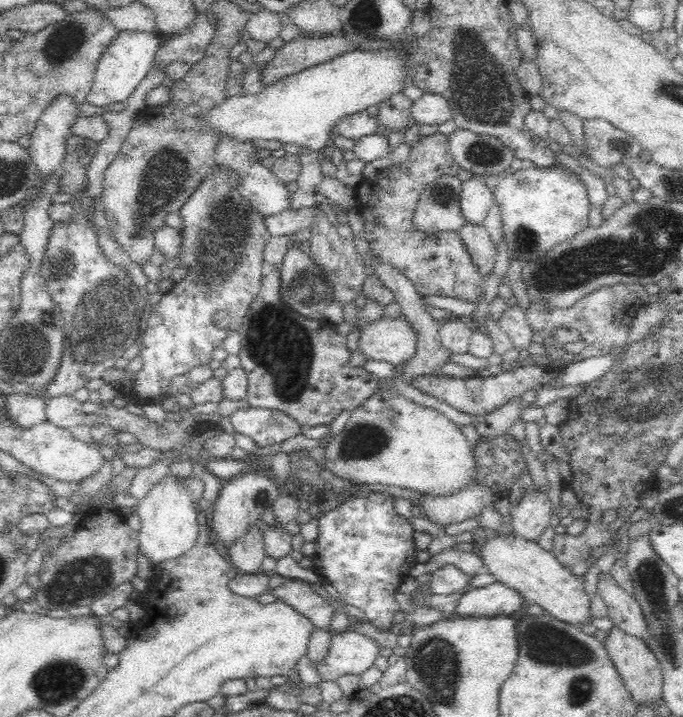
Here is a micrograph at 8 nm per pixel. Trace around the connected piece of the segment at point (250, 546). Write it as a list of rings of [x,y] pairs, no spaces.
[[[256,525],[250,526],[244,537],[236,540],[225,555],[234,571],[238,570],[237,573],[258,574],[266,556],[263,533]]]

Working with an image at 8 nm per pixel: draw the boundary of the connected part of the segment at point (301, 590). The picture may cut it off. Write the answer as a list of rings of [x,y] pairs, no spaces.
[[[287,579],[284,584],[271,592],[277,598],[294,607],[305,616],[315,628],[327,630],[334,614],[333,604],[319,596],[305,581]]]

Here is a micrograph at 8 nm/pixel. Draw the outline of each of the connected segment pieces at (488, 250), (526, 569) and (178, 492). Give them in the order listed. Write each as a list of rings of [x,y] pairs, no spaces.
[[[464,223],[458,230],[464,247],[469,251],[472,261],[476,263],[482,279],[486,278],[496,263],[496,248],[490,233],[482,225]]]
[[[500,534],[477,546],[476,551],[485,570],[495,578],[495,583],[518,592],[527,604],[538,605],[545,614],[572,626],[580,628],[581,624],[590,624],[593,618],[590,614],[591,600],[584,591],[583,579],[572,574],[552,552],[542,549],[538,543]]]
[[[169,475],[162,478],[158,485],[155,485],[145,498],[138,502],[136,513],[140,522],[140,530],[137,532],[137,542],[139,543],[139,552],[152,562],[166,562],[186,554],[191,546],[194,546],[199,534],[199,525],[197,524],[197,508],[188,488],[178,481],[175,476]]]

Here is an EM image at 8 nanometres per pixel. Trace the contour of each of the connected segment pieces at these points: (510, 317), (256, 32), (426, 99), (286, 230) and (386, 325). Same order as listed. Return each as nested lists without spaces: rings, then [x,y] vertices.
[[[517,304],[509,306],[500,317],[500,320],[496,320],[496,324],[506,332],[513,346],[519,352],[527,349],[533,340],[533,332],[528,324],[525,310]]]
[[[264,9],[262,12],[258,12],[258,14],[251,14],[244,34],[252,40],[268,44],[279,36],[283,21],[286,20],[286,11],[282,12],[282,14],[277,14],[276,12]]]
[[[424,93],[411,109],[415,125],[442,125],[453,119],[451,105],[439,94]]]
[[[308,207],[300,210],[286,209],[264,217],[264,222],[270,236],[288,236],[297,233],[298,230],[310,228],[314,215],[314,211]]]
[[[382,317],[360,329],[358,350],[366,360],[403,365],[415,353],[417,336],[410,323],[400,318]]]

